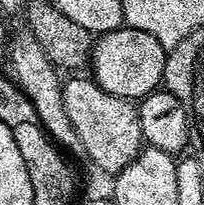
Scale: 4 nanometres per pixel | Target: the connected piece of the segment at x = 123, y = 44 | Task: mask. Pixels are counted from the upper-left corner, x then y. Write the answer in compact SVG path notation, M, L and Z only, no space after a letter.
M121 27L109 33L99 34L92 46L90 62L91 76L103 93L115 97L143 99L149 93L161 88L164 80L164 59L166 50L154 35L146 35L146 31Z

